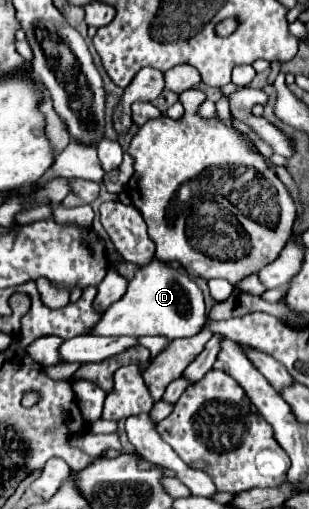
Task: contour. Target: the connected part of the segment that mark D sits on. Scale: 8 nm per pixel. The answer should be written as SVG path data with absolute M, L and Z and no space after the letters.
M156 256L142 266L128 284L126 294L100 318L92 334L98 336L164 336L168 340L196 336L204 326L204 296L198 284L182 270L170 268Z

